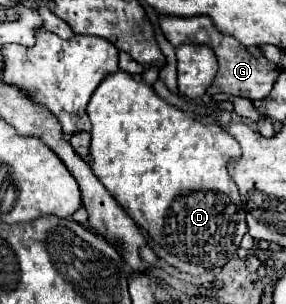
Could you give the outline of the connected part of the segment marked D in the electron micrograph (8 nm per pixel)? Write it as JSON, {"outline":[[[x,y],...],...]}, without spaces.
{"outline":[[[115,71],[99,83],[93,93],[87,113],[91,119],[91,159],[93,173],[117,199],[123,211],[145,229],[151,239],[173,253],[175,257],[201,265],[205,269],[219,269],[227,259],[235,257],[241,237],[247,233],[245,211],[239,199],[235,181],[229,175],[229,163],[239,159],[239,143],[219,125],[197,123],[193,113],[183,113],[163,101],[151,85],[137,81],[125,71]]]}

